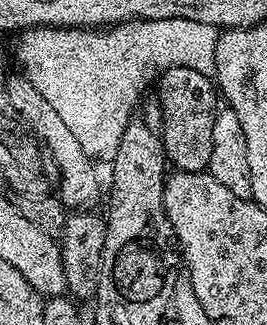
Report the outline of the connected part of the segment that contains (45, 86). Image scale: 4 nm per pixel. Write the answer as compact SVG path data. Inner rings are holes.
M167 18L149 20L149 30L153 30L151 40L135 42L135 52L121 56L81 56L81 44L77 42L77 28L26 28L20 33L21 41L17 44L17 60L21 63L20 71L47 98L47 102L63 118L65 125L75 134L79 146L87 150L94 162L111 162L123 142L123 130L127 122L137 111L146 95L145 87L156 81L166 68L187 66L199 70L199 74L213 78L217 75L215 50L219 30L210 24L185 18Z

